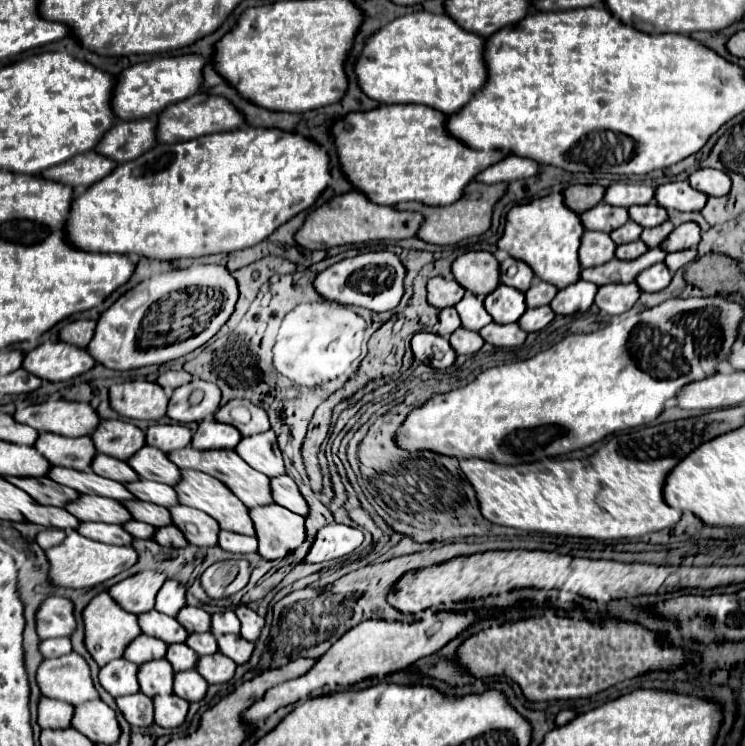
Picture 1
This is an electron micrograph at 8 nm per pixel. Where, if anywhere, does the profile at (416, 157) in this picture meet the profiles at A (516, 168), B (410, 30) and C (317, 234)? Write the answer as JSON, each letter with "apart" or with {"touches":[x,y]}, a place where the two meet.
{"A":{"touches":[488,166]},"B":{"touches":[416,104]},"C":{"touches":[370,201]}}

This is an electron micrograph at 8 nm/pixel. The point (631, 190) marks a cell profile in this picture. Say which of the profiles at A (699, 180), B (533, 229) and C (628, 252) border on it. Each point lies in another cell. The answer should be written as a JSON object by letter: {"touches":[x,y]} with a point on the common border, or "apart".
{"A":"apart","B":"apart","C":"apart"}

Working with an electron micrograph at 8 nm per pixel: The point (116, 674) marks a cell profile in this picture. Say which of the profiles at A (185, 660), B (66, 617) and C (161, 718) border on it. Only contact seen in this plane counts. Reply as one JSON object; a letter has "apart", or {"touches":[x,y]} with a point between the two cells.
{"A":"apart","B":"apart","C":"apart"}

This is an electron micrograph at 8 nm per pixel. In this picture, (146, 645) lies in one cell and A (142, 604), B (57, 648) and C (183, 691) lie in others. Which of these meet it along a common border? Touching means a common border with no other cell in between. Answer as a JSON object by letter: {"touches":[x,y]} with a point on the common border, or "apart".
{"A":"apart","B":"apart","C":"apart"}

